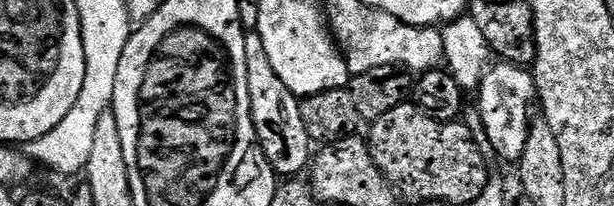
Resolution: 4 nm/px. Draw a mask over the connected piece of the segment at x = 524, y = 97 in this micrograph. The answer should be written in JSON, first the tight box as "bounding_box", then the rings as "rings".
{"bounding_box":[476,61,536,164],"rings":[[[499,61],[497,65],[491,65],[483,75],[482,81],[476,89],[476,103],[480,110],[480,116],[483,117],[484,128],[487,129],[488,137],[492,140],[492,145],[499,153],[502,162],[518,164],[521,163],[524,146],[528,144],[528,132],[530,131],[530,119],[532,117],[530,109],[533,106],[535,109],[536,106],[534,76],[529,69],[514,66],[511,62]]]}

